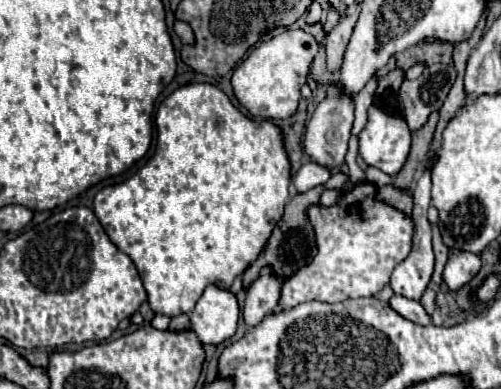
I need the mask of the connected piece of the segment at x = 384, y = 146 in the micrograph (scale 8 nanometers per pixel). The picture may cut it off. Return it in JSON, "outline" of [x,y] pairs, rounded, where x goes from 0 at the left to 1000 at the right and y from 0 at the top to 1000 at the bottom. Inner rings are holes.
{"outline":[[[745,262],[733,283],[733,319],[717,339],[717,401],[725,406],[725,416],[733,427],[756,432],[776,452],[788,452],[804,432],[816,401],[816,386],[820,386],[820,334],[808,319],[808,303],[784,298],[768,283],[764,267]]]}

